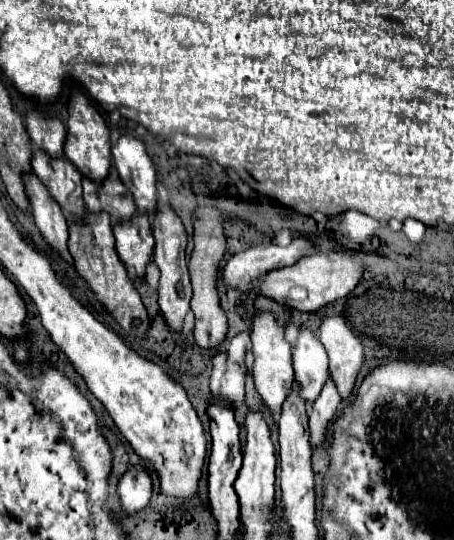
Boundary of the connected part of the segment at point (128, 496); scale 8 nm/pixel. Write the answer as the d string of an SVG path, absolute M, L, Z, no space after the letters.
M141 466L125 472L117 484L117 494L123 512L135 514L143 510L151 498L151 476Z

